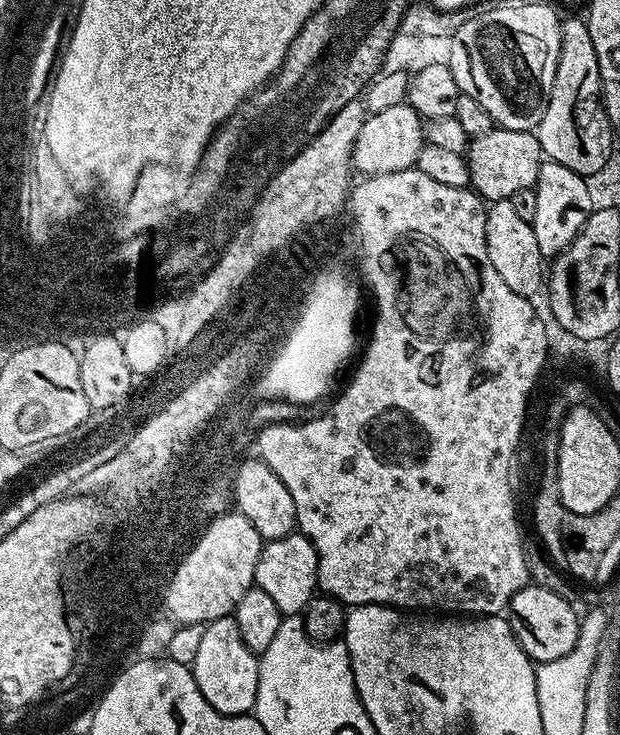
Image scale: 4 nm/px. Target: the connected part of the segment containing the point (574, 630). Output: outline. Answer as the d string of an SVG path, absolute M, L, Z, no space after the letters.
M531 582L508 604L507 611L512 612L510 623L516 634L516 641L522 650L536 664L554 662L554 658L562 658L562 654L570 654L574 650L574 642L578 642L580 616L572 609L573 601L567 596L554 594L554 590L546 590Z

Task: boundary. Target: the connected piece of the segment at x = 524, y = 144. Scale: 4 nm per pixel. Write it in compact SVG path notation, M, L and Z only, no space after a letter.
M494 126L486 134L471 137L466 159L471 187L481 200L509 200L514 194L518 194L518 190L536 187L538 170L542 163L540 137L535 131L506 130Z

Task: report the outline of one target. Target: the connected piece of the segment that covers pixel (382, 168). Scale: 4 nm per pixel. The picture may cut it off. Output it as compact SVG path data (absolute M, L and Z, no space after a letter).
M407 102L381 112L371 113L365 119L361 132L353 146L351 167L365 177L378 174L390 174L398 170L406 170L415 165L418 154L426 143L426 124L418 112Z

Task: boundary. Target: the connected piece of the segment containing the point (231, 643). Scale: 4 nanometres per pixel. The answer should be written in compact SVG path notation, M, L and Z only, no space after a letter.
M233 615L210 620L204 625L202 643L198 645L198 655L190 667L202 698L206 698L214 710L227 716L243 716L255 709L260 662L242 640L238 622Z

